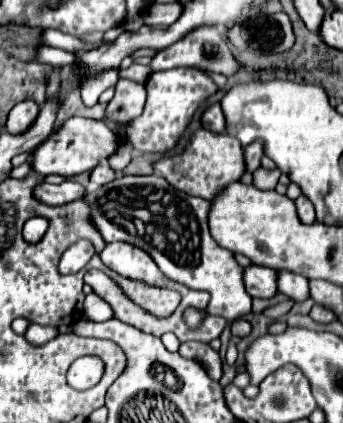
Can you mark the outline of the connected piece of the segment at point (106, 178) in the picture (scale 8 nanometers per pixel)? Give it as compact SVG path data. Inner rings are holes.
M97 166L91 174L91 182L97 184L97 186L103 186L103 184L115 180L115 178L117 178L117 172L111 166Z

